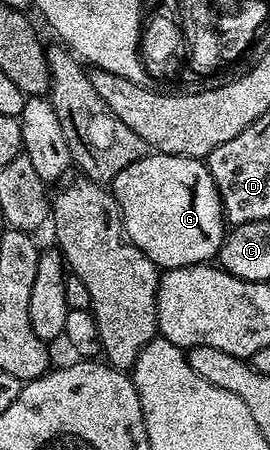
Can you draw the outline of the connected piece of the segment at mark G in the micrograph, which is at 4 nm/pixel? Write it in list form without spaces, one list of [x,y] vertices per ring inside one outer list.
[[[149,153],[141,161],[129,165],[129,169],[121,169],[121,173],[117,173],[113,181],[113,194],[123,214],[127,238],[137,245],[137,249],[141,249],[141,253],[150,257],[156,267],[191,267],[194,263],[205,263],[218,256],[225,238],[223,202],[203,159]]]

